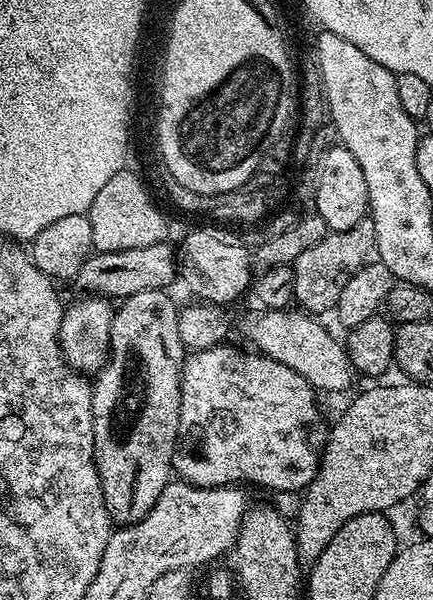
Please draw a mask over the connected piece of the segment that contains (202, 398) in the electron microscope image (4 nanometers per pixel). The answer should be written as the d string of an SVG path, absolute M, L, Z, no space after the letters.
M223 342L203 352L190 352L182 361L181 380L179 382L179 430L184 440L187 440L190 444L182 442L177 445L177 452L174 453L173 471L186 483L194 484L198 488L224 488L238 486L245 482L247 485L259 484L262 488L271 488L274 492L301 493L312 482L312 478L316 478L328 435L328 420L322 417L322 412L318 409L319 393L304 377L296 374L296 370L284 366L284 362L276 362L272 358L261 354L246 357L244 353L237 352L236 349L229 348L228 345L229 343Z

